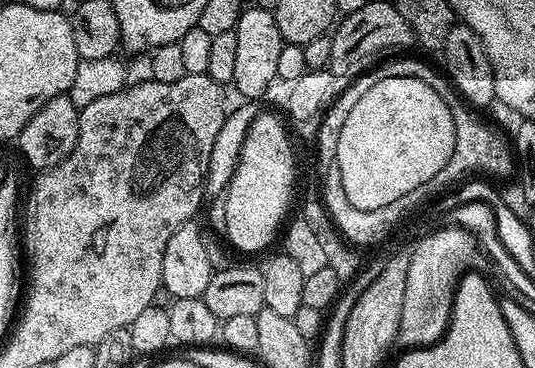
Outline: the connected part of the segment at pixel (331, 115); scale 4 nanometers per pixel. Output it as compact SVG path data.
M400 55L397 61L385 60L383 63L377 64L375 67L369 68L360 74L351 83L345 84L341 88L340 93L334 99L334 103L329 109L324 110L318 131L314 134L316 141L316 149L320 152L320 165L324 172L324 189L322 188L322 200L324 208L327 209L330 217L338 215L340 221L344 217L350 217L348 205L344 205L344 197L340 197L340 181L336 181L336 165L332 165L332 145L336 145L336 133L340 133L340 125L344 125L344 117L348 117L348 109L352 109L352 101L356 101L356 97L360 97L360 93L364 93L364 89L368 89L368 85L372 85L372 81L376 81L376 77L387 77L394 79L395 77L413 77L414 79L422 79L422 83L430 83L430 87L434 87L434 91L438 91L438 95L442 98L442 103L452 106L452 113L455 113L457 136L459 140L456 145L456 154L449 165L450 174L467 176L474 168L488 170L488 179L498 179L498 177L513 176L514 173L514 153L510 148L509 142L504 141L491 129L488 125L483 125L478 118L475 117L473 110L469 108L463 97L456 92L451 81L443 72L431 69L424 61L411 61L410 58L404 57L408 55Z

